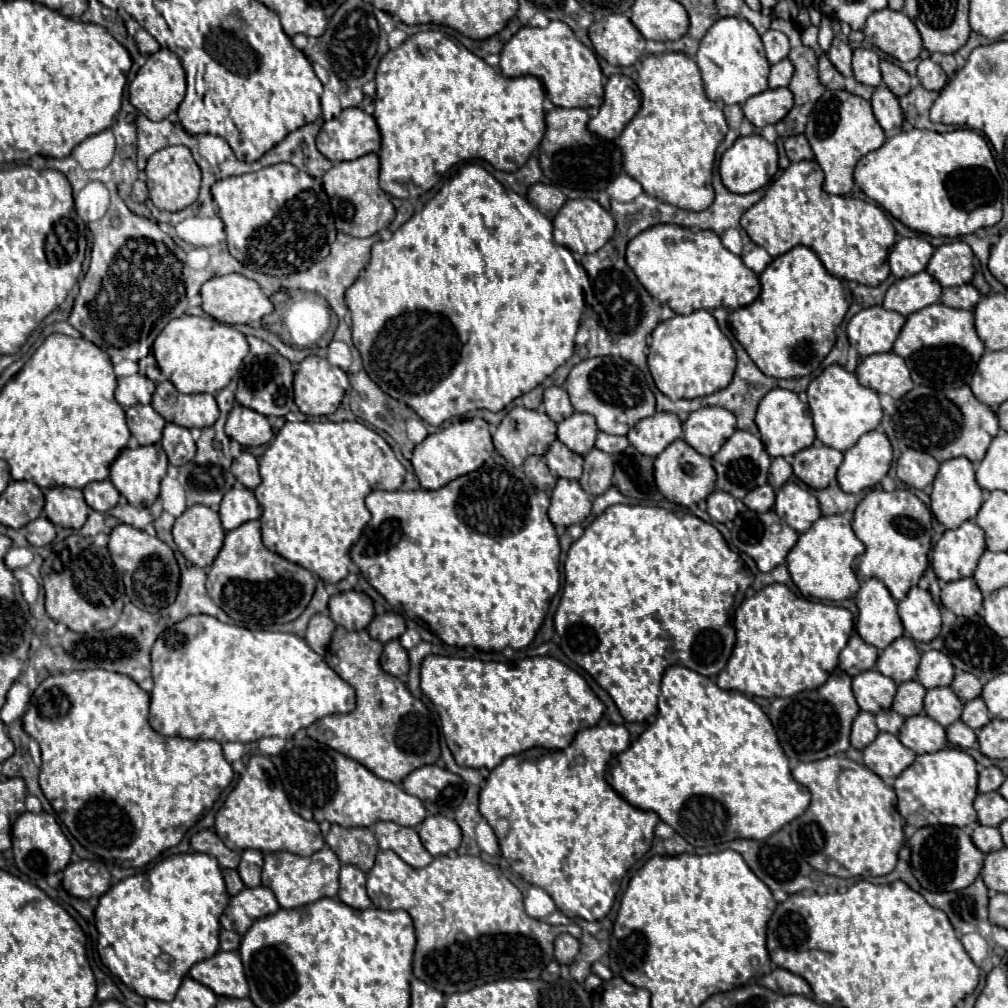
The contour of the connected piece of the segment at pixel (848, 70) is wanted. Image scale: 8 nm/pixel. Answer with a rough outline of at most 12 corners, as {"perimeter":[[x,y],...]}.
{"perimeter":[[834,39],[828,51],[834,67],[852,77],[852,49]]}

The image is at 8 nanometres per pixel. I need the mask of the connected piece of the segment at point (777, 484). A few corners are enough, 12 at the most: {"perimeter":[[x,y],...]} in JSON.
{"perimeter":[[774,457],[768,483],[780,489],[792,477],[792,465],[784,457]]}

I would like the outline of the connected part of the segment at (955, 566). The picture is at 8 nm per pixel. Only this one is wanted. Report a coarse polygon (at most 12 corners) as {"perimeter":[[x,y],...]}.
{"perimeter":[[974,521],[944,531],[932,549],[942,581],[972,577],[984,551]]}

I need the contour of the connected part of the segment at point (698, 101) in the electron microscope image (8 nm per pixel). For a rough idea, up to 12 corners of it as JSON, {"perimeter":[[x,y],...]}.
{"perimeter":[[684,53],[642,59],[618,137],[644,193],[714,201],[728,125]]}

